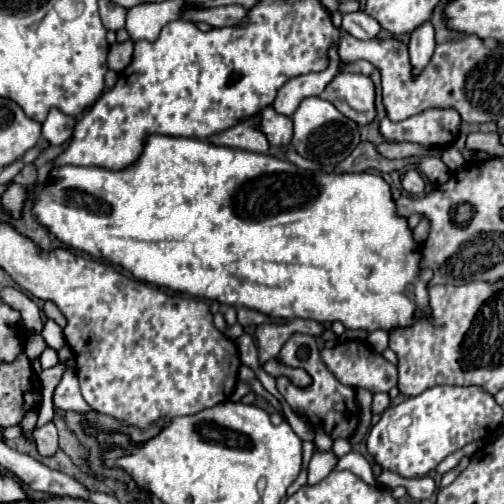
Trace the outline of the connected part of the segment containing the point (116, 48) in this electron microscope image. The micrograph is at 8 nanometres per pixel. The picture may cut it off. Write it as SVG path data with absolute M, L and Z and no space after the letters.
M130 40L124 42L124 44L114 42L114 44L110 46L110 52L108 52L108 68L114 70L114 72L124 70L124 68L128 66L130 58L132 58L132 46L134 46L134 44L132 44Z

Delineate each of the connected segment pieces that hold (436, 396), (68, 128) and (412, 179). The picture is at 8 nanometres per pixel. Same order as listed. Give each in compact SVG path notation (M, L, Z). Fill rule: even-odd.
M434 386L420 396L390 406L366 438L368 454L374 462L404 478L426 476L448 454L468 442L490 438L502 424L502 408L478 386Z
M52 108L46 122L42 124L42 138L48 140L52 146L60 146L72 136L74 122L74 116L66 116L58 108Z
M408 170L402 178L402 188L410 194L422 194L424 188L426 188L426 182L422 180L420 172L418 170Z

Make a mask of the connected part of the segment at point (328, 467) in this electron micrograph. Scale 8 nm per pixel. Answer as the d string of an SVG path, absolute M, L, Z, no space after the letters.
M316 452L308 464L308 486L314 486L322 478L326 478L334 466L336 466L336 456L332 452L328 454Z

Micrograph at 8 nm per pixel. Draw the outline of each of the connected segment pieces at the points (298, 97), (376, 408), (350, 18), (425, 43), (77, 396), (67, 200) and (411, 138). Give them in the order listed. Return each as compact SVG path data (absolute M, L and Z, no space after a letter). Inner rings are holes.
M330 48L328 51L330 62L326 70L322 72L310 72L304 76L296 76L292 80L288 80L276 94L276 100L272 104L272 108L276 112L280 112L282 116L292 116L294 110L298 108L298 104L304 98L310 96L320 96L322 90L332 82L332 78L336 76L340 57L335 48Z
M388 393L374 394L372 402L372 414L382 414L390 406L390 397Z
M352 12L352 14L344 14L344 20L342 20L342 28L352 34L354 38L360 38L360 40L372 40L380 34L380 24L364 14L364 12Z
M424 22L420 28L416 28L410 34L408 42L408 54L410 54L410 64L412 64L412 76L418 76L428 60L432 58L436 44L434 44L434 28L430 22Z
M68 368L60 380L60 384L54 390L52 402L56 408L62 410L76 410L80 414L86 414L90 410L90 406L84 402L80 388L78 388L78 376L72 368Z
M148 136L140 160L126 170L106 170L96 166L62 166L52 170L58 178L56 184L44 184L36 188L34 196L34 214L40 224L46 226L60 242L78 248L82 252L92 254L94 258L106 258L112 264L122 266L132 272L134 278L164 286L176 292L186 292L196 298L208 298L230 306L246 306L250 310L258 310L270 318L308 318L320 324L324 322L342 322L350 330L386 330L392 332L396 328L410 328L418 322L418 318L430 318L432 310L428 304L428 280L432 280L432 272L420 272L420 246L414 240L412 228L408 226L408 218L396 216L396 200L392 198L390 184L376 174L370 172L324 172L324 170L300 170L296 164L276 158L272 154L258 154L218 144L208 144L208 140L198 138L172 138L172 136Z
M430 108L402 122L390 122L388 118L380 122L380 132L390 142L416 142L438 148L450 146L458 134L458 128L458 112L442 108Z

